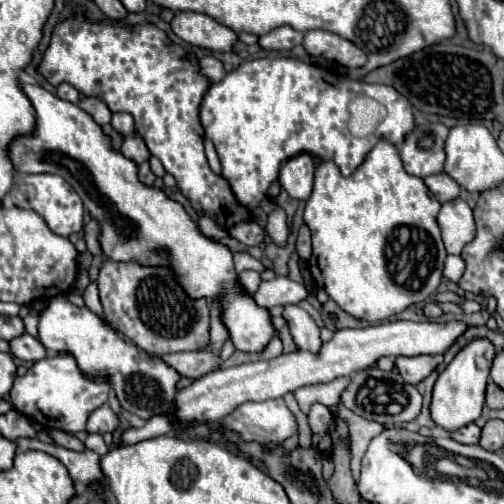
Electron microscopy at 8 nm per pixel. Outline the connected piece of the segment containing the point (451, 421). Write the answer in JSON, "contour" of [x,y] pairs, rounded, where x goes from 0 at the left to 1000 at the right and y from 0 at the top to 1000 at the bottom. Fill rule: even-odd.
{"contour":[[[938,671],[907,698],[891,726],[871,742],[855,798],[855,829],[871,849],[895,857],[942,837],[954,825],[954,810],[962,802],[962,762],[970,750],[978,710],[982,710],[978,683],[966,671]]]}

